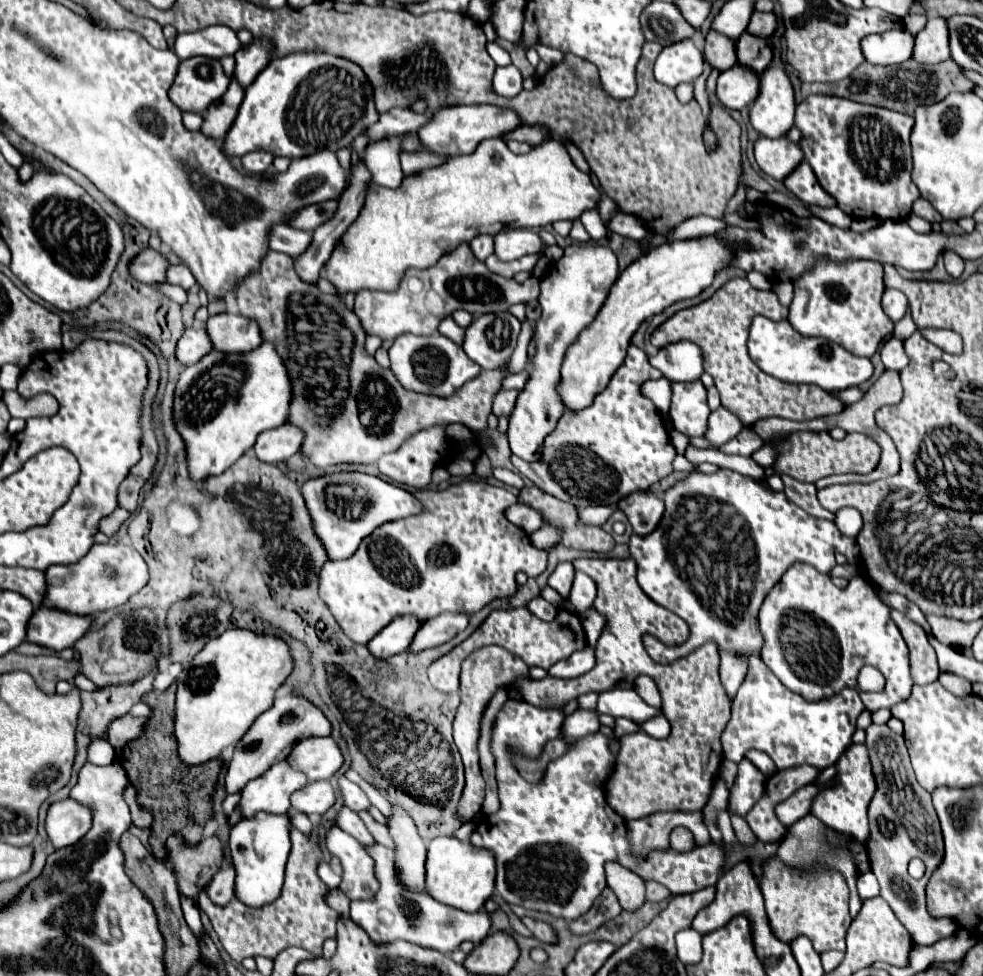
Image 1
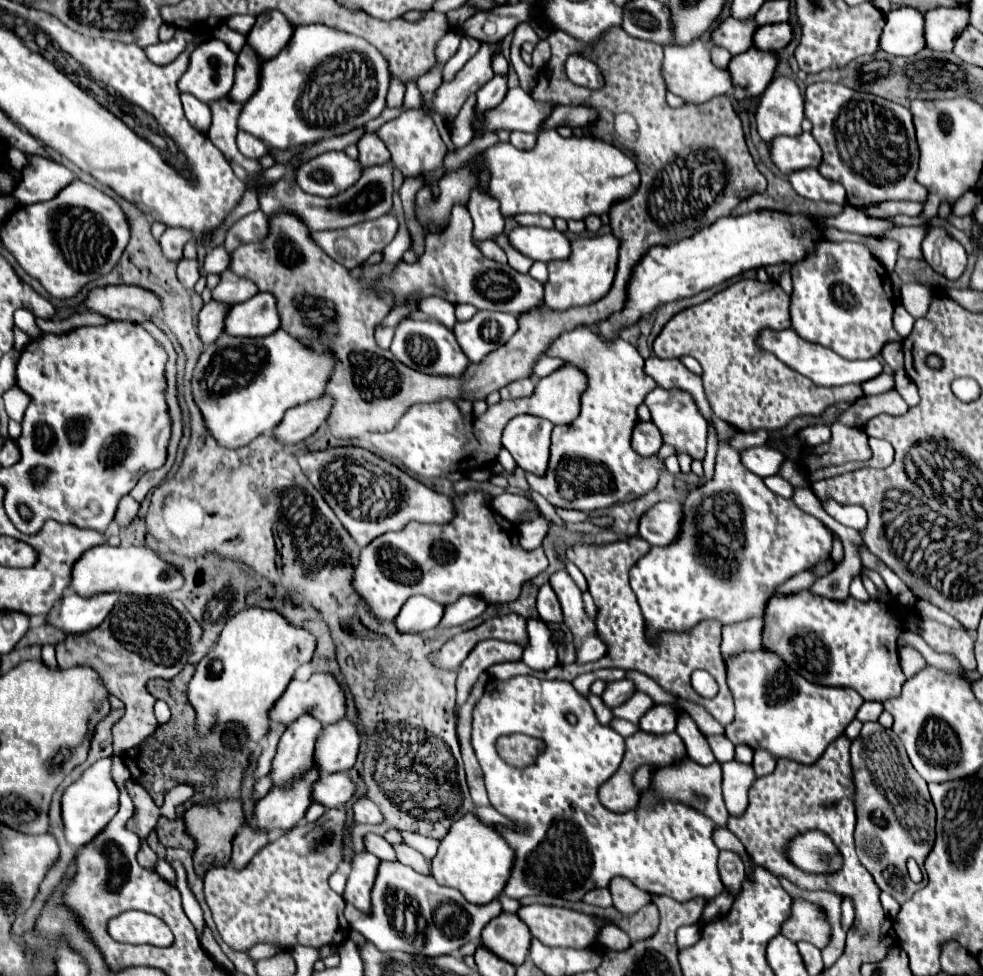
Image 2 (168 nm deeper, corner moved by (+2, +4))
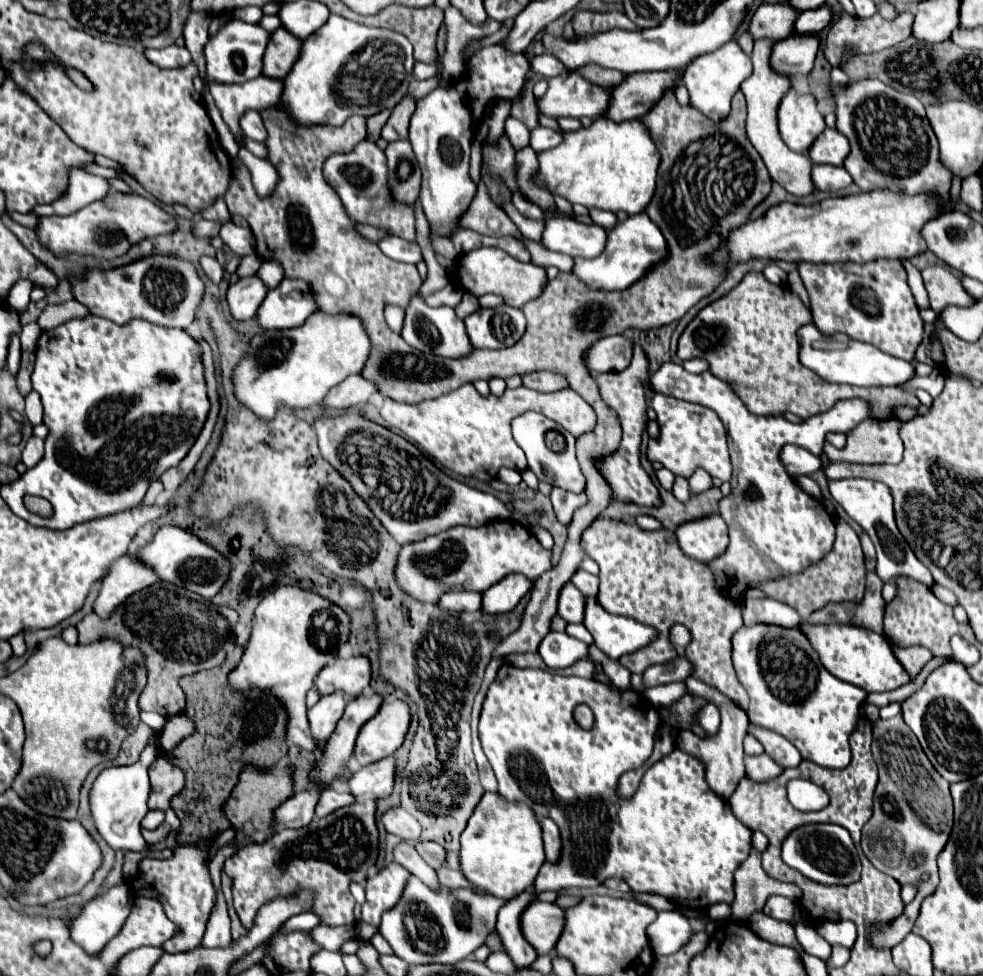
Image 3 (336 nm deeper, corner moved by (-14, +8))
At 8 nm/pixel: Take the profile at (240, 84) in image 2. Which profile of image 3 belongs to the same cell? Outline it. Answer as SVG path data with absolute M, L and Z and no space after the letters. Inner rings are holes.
M278 28L266 48L264 54L264 76L284 78L288 76L296 56L300 56L300 40L296 40L286 28Z

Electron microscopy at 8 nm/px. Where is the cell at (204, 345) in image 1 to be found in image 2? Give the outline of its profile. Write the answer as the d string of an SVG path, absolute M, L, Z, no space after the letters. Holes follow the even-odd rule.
M214 300L210 304L204 304L204 308L200 310L200 314L198 314L200 322L198 322L196 332L204 346L212 344L220 336L220 332L224 328L224 314L226 314L226 306L218 304Z

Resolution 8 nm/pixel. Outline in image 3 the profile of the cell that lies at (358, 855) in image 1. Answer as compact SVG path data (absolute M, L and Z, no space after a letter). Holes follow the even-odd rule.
M392 862L386 868L382 868L376 876L368 878L366 902L362 906L362 920L372 926L380 926L382 914L400 902L408 876L410 872L406 872L400 864Z

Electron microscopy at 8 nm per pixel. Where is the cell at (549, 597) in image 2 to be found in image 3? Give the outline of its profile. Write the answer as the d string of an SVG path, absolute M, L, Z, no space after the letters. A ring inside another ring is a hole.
M568 582L560 592L558 614L568 624L580 624L584 620L584 606L586 606L586 596L572 582Z

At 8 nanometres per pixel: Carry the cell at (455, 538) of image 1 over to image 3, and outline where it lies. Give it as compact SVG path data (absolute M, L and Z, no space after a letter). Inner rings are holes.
M496 520L480 528L456 526L436 536L428 536L422 542L402 546L396 580L410 596L422 602L438 602L448 590L484 592L512 572L536 580L550 568L550 550L542 548L528 528L510 520Z

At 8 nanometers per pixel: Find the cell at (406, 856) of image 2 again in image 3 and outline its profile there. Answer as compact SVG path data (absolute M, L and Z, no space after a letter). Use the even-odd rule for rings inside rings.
M442 866L438 870L438 878L440 878L442 886L448 886L448 888L472 888L472 890L480 892L474 884L468 884L468 880L464 880L462 872L456 872L456 870L448 868L448 866Z

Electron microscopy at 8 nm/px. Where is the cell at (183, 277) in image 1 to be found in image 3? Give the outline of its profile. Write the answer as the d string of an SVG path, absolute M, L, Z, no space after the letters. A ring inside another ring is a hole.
M202 256L200 258L200 265L204 272L206 272L206 274L216 282L216 284L222 282L222 278L224 278L224 268L218 264L215 257Z

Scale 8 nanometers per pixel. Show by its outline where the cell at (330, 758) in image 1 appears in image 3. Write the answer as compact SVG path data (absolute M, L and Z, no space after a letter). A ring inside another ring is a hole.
M386 700L378 714L368 720L356 740L354 756L366 766L392 756L406 740L412 712L404 700Z

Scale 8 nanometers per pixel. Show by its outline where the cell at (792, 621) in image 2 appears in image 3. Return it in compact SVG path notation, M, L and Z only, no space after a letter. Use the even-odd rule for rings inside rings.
M828 624L828 626L800 626L804 634L808 636L814 650L820 654L820 660L824 668L858 688L864 688L866 692L890 692L910 682L908 672L902 668L902 664L896 660L894 652L888 646L888 640L880 634L874 634L866 628L852 628L842 624Z

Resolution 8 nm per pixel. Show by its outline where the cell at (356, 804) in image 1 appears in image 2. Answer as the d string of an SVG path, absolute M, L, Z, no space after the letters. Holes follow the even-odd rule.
M360 796L354 806L354 820L356 822L368 822L368 824L378 824L382 822L382 814L378 810L378 806L368 798L368 796Z

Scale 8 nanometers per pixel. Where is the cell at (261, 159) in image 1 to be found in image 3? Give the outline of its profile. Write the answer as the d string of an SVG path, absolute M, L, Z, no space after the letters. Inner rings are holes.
M248 110L248 112L242 114L242 118L240 118L240 128L242 128L242 132L244 132L248 138L252 138L252 140L258 140L258 142L264 142L264 140L266 140L266 128L264 128L264 124L262 124L260 114L254 112L254 110Z

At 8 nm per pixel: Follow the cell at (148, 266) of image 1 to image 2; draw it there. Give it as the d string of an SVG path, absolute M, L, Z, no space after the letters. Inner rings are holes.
M166 228L166 232L162 234L164 256L168 256L168 260L172 262L178 262L182 258L182 248L188 240L192 240L192 232L184 228Z

